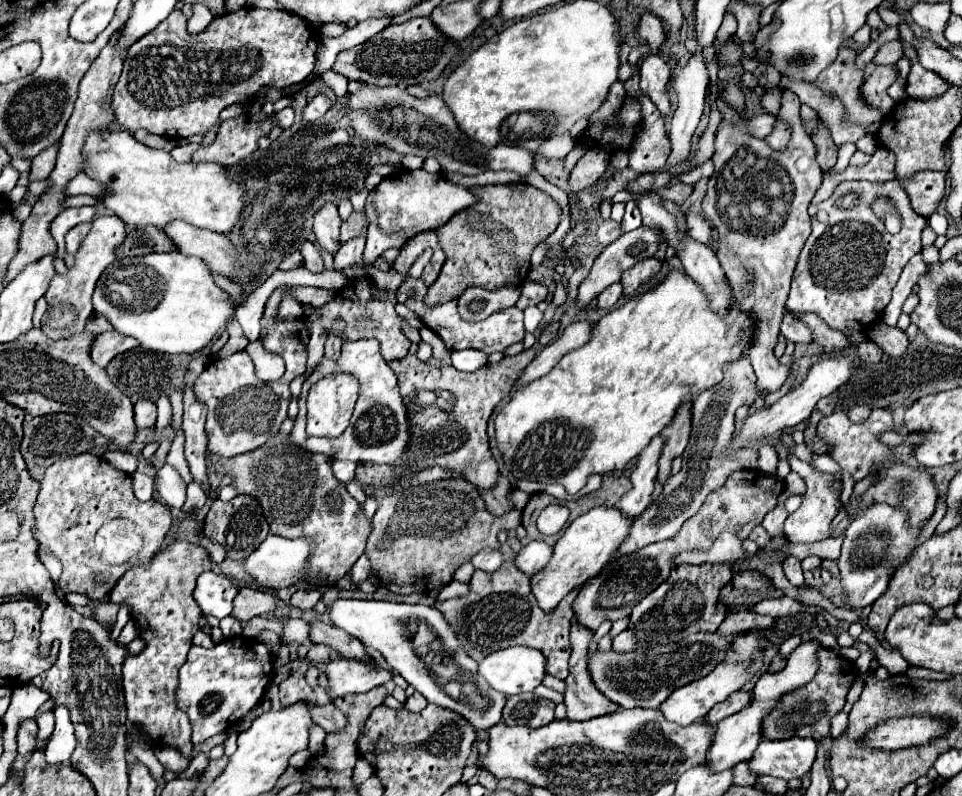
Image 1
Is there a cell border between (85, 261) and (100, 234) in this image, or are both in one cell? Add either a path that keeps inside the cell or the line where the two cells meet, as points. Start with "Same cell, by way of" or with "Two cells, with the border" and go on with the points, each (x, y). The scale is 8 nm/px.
Same cell, by way of (99, 249)

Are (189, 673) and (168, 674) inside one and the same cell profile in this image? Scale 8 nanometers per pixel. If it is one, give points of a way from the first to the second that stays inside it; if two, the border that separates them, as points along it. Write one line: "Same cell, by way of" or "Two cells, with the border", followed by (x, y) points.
Two cells, with the border (193, 645), (188, 652), (187, 660), (179, 671), (176, 698), (178, 706), (188, 715), (192, 729), (191, 739), (195, 745)

